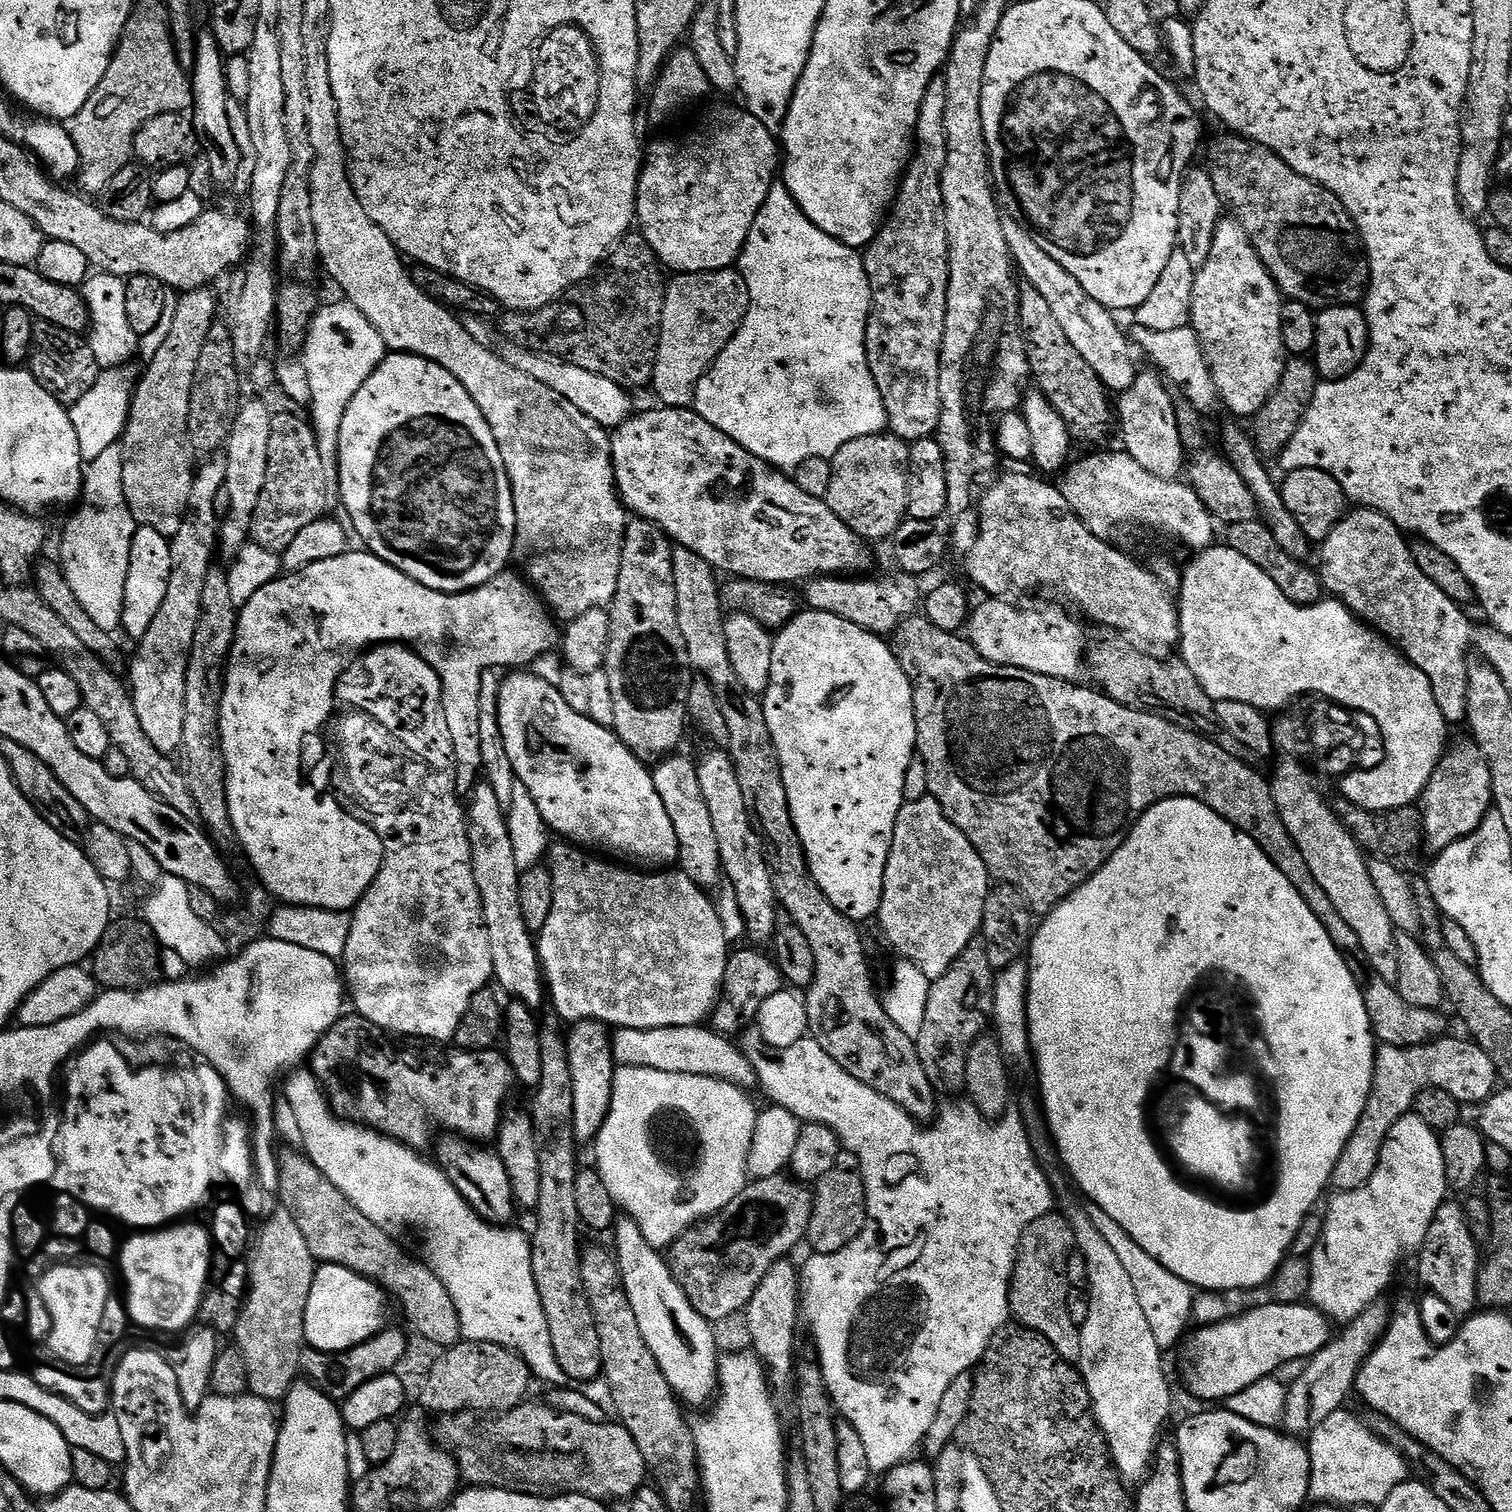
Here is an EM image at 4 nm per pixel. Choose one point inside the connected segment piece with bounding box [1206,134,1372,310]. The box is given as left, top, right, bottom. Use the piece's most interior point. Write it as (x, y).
(1305, 237)

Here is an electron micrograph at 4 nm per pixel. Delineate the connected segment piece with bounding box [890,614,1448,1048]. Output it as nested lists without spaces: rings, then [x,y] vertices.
[[[913,614],[907,620],[902,621],[890,637],[890,647],[892,653],[898,658],[906,678],[910,678],[912,683],[914,714],[916,715],[916,750],[918,759],[926,762],[928,795],[939,802],[946,818],[950,818],[950,822],[954,822],[954,826],[958,826],[958,830],[962,830],[962,834],[966,834],[966,838],[970,838],[974,850],[978,850],[982,862],[986,862],[989,877],[1001,885],[1016,889],[1033,913],[1047,914],[1051,912],[1078,886],[1085,884],[1088,877],[1093,876],[1124,845],[1132,827],[1155,804],[1161,804],[1164,800],[1172,800],[1176,796],[1185,796],[1210,806],[1210,810],[1217,812],[1223,820],[1230,822],[1250,838],[1254,838],[1256,845],[1270,857],[1274,866],[1278,866],[1278,870],[1282,870],[1282,874],[1286,874],[1286,878],[1290,878],[1290,882],[1296,887],[1298,894],[1302,894],[1306,906],[1310,906],[1313,914],[1320,919],[1322,926],[1328,931],[1337,948],[1343,950],[1344,960],[1347,962],[1349,970],[1354,974],[1362,998],[1366,1002],[1366,1014],[1372,1023],[1372,1035],[1376,1037],[1380,1044],[1389,1044],[1399,1048],[1413,1048],[1419,1044],[1428,1044],[1431,1040],[1439,1040],[1447,1033],[1444,1031],[1448,1028],[1448,1020],[1443,1016],[1443,1011],[1434,1008],[1422,1010],[1418,1006],[1410,1006],[1410,1002],[1406,1002],[1406,998],[1402,998],[1402,994],[1396,988],[1395,983],[1382,978],[1382,974],[1378,974],[1378,970],[1370,962],[1366,950],[1360,948],[1358,934],[1354,934],[1354,930],[1350,930],[1350,926],[1346,926],[1342,914],[1338,914],[1338,910],[1334,910],[1334,902],[1330,902],[1326,890],[1322,890],[1322,886],[1318,886],[1318,881],[1315,880],[1310,866],[1306,866],[1306,858],[1302,858],[1302,850],[1298,850],[1294,838],[1290,838],[1290,830],[1286,830],[1286,822],[1282,822],[1282,814],[1278,814],[1276,809],[1269,777],[1263,776],[1260,772],[1255,772],[1248,760],[1234,758],[1234,754],[1230,754],[1215,739],[1198,732],[1191,732],[1189,728],[1178,726],[1171,718],[1163,714],[1149,712],[1143,708],[1122,706],[1095,687],[1092,687],[1093,689],[1083,688],[1083,683],[1080,682],[1059,680],[1058,678],[1050,678],[1046,674],[1034,674],[1030,670],[1018,670],[1010,666],[998,666],[994,662],[986,662],[986,658],[982,658],[982,654],[978,654],[978,650],[974,650],[974,646],[967,638],[954,632],[938,630],[938,626],[931,624],[923,614]]]

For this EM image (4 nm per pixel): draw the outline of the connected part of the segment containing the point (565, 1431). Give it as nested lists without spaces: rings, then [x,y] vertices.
[[[525,1402],[491,1417],[488,1433],[480,1424],[468,1424],[468,1412],[454,1412],[439,1417],[434,1436],[439,1447],[452,1453],[460,1468],[460,1475],[469,1485],[482,1488],[506,1488],[509,1492],[521,1492],[527,1496],[589,1496],[601,1502],[624,1500],[645,1487],[650,1473],[648,1463],[638,1450],[638,1442],[619,1422],[586,1422],[578,1414],[559,1412],[547,1402]]]

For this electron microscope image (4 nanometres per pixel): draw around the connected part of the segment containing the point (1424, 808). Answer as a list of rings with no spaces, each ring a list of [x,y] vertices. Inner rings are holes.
[[[1471,738],[1455,740],[1453,739],[1445,747],[1444,756],[1438,762],[1430,782],[1424,787],[1424,795],[1418,801],[1418,807],[1424,819],[1422,844],[1425,849],[1428,847],[1432,854],[1439,854],[1442,850],[1449,848],[1454,842],[1458,842],[1462,838],[1469,836],[1474,830],[1478,830],[1478,826],[1484,821],[1485,814],[1490,811],[1494,804],[1490,766],[1486,762],[1482,750],[1476,745],[1476,741]]]

